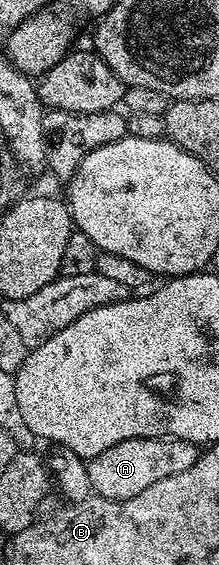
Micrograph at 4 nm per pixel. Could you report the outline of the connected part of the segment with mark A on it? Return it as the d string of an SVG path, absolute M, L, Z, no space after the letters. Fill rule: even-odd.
M134 438L121 440L121 444L113 444L87 462L89 484L98 497L117 500L129 500L129 496L137 496L137 492L145 492L149 484L157 484L157 480L165 480L165 476L177 476L177 472L185 472L185 468L193 468L199 458L200 447L189 440L180 438Z

